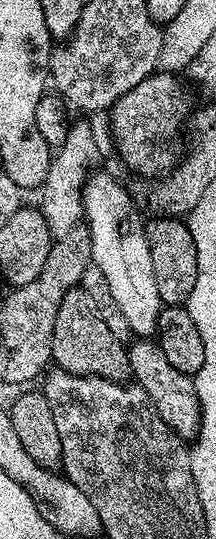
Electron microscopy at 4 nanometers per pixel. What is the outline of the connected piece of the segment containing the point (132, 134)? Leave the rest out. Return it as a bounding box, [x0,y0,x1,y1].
[109,70,192,177]

